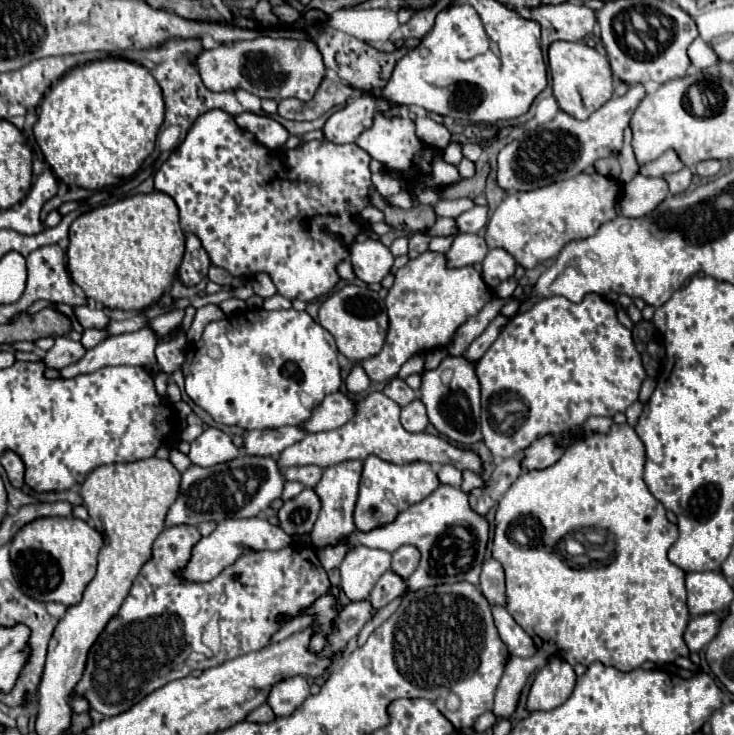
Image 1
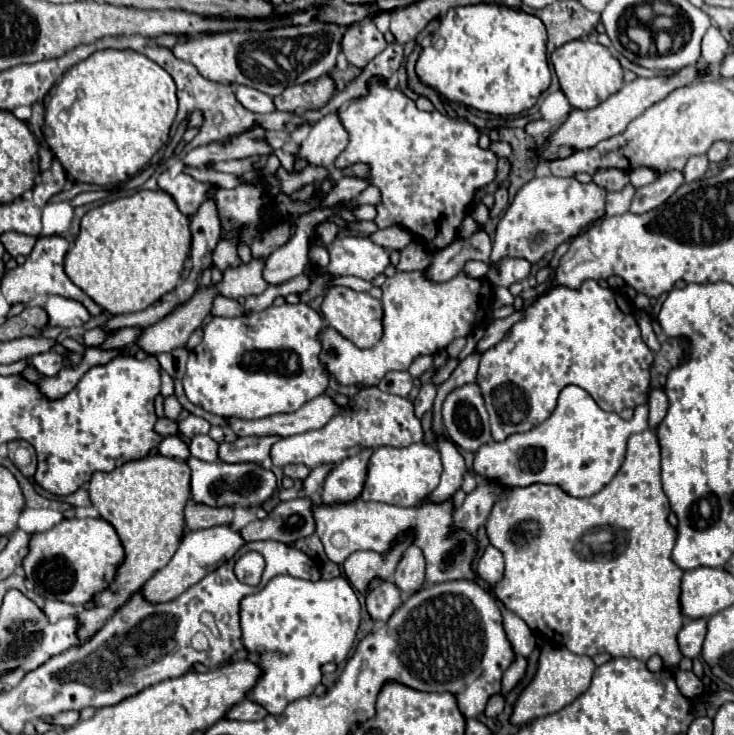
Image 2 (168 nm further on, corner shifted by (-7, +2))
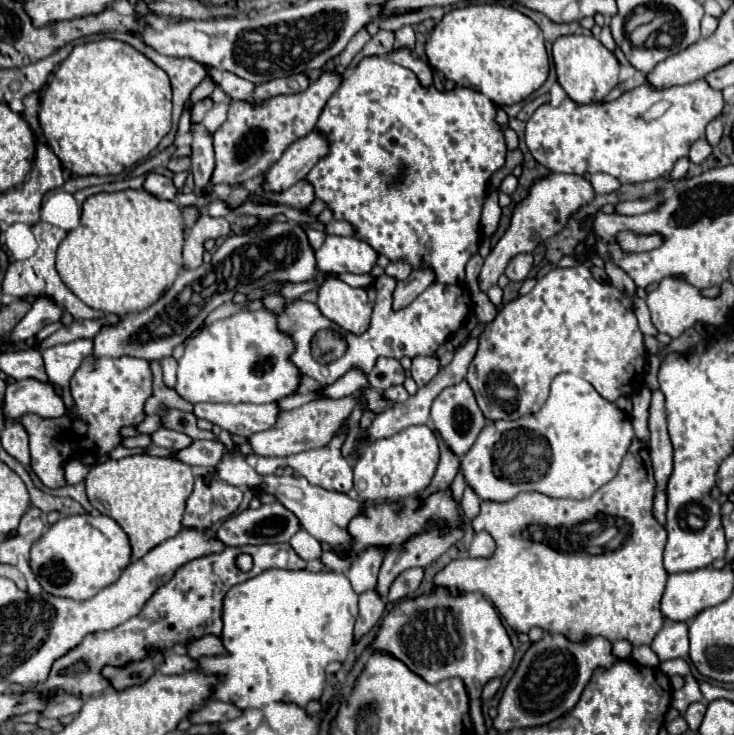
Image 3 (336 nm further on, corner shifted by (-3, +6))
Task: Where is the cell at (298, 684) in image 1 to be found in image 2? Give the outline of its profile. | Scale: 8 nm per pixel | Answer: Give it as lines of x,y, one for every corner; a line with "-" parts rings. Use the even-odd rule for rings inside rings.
294,576
272,578
266,584
266,588
262,588
258,594
246,596
240,604
240,626
242,626
244,646
248,650
260,652
260,666
262,666
262,678
248,694
248,700
258,702
270,714
282,714
290,702
310,696
322,678
320,664
334,662
334,654
342,654
342,660
348,658
348,652
356,640
358,624
360,624
360,602
346,578
338,576
332,580
318,580
318,582
300,580

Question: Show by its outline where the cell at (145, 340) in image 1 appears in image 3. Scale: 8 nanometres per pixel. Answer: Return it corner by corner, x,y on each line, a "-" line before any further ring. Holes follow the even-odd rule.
26,378
6,386
2,414
6,420
18,420
24,414
38,414
42,418
60,418
66,414
66,406
62,398
56,396
50,384

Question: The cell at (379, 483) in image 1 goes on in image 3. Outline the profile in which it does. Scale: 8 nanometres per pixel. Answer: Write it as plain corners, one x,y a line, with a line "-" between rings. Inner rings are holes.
426,424
406,428
396,436
372,442
354,464
354,490
362,500
402,500
404,496
416,496
430,486
440,460
438,438

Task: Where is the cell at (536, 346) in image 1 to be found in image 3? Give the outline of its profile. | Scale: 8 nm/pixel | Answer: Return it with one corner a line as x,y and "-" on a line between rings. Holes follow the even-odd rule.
584,264
574,268
556,268
542,276
530,294
504,304
496,318
486,324
484,332
478,336
478,352
470,362
466,382
474,390
476,402
490,422
516,420
540,410
548,398
550,382
560,372
576,372
606,400
616,402
622,392
636,392
644,380
646,348
642,338
632,300
626,294
616,290
612,284
596,282

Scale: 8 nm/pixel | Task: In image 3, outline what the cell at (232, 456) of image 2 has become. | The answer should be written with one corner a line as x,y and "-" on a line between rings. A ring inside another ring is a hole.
192,440
192,444
188,448
182,448
176,452
176,460
182,460
186,464
190,464
195,468
194,482
196,476
202,476
211,472
216,466
216,460
220,460
220,456
224,456
226,448
222,446
222,442
216,440

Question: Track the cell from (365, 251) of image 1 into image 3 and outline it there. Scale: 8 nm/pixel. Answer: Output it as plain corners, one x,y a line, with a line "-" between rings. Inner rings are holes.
326,236
320,250
316,250
318,270
342,274
368,274
376,264
378,254
364,240
354,236

